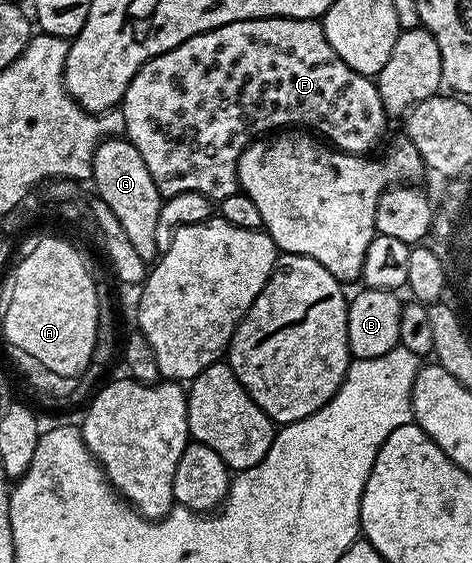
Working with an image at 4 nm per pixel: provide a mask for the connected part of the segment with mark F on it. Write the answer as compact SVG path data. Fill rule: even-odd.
M268 16L266 20L229 22L225 26L217 26L208 32L197 34L193 38L181 42L173 50L163 52L161 55L145 61L125 90L121 101L121 111L127 127L126 139L130 140L133 146L137 146L137 154L141 154L141 158L145 162L145 170L149 170L153 182L157 182L160 196L170 198L177 194L196 192L205 194L213 202L221 202L232 196L233 193L240 191L239 159L243 149L250 146L252 140L262 137L264 134L271 134L276 130L287 130L292 126L302 126L304 129L318 134L324 141L330 142L341 152L367 154L374 149L371 147L382 138L383 131L386 130L387 123L389 123L389 117L383 108L376 81L372 77L362 76L360 72L353 70L339 57L337 50L333 50L333 46L329 46L329 38L325 38L322 23L318 19L294 20L288 16Z

